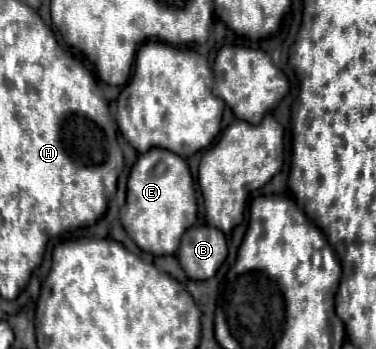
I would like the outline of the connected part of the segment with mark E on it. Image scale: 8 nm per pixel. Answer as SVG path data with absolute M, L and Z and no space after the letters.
M162 148L138 156L128 176L128 200L120 222L140 250L156 256L174 254L182 234L196 222L196 210L196 192L184 158Z

